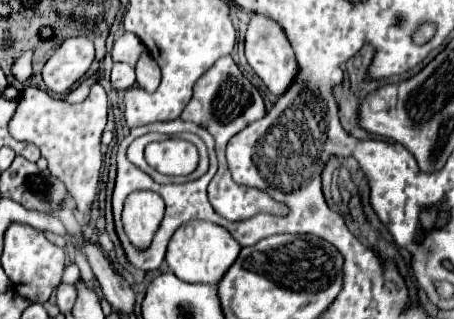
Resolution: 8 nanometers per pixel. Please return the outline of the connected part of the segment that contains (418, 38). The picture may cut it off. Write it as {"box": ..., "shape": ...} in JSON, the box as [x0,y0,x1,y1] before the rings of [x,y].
{"box":[415,23,435,45],"shape":[[[431,23],[419,25],[419,29],[415,31],[415,43],[417,43],[417,45],[427,43],[427,41],[433,37],[433,33],[435,33],[435,25],[431,25]]]}

